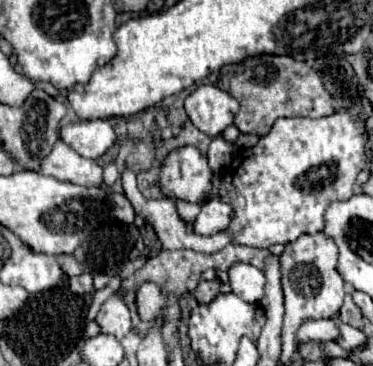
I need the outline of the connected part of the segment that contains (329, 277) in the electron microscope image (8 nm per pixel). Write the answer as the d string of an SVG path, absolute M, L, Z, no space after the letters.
M315 233L315 235L301 235L297 241L289 243L287 249L281 253L281 271L283 271L283 293L285 293L285 321L283 321L283 331L285 327L289 329L289 349L293 349L293 339L297 329L309 321L309 319L333 319L339 309L341 309L341 301L347 293L345 283L341 279L341 275L335 269L337 265L337 245L325 237L323 233Z

